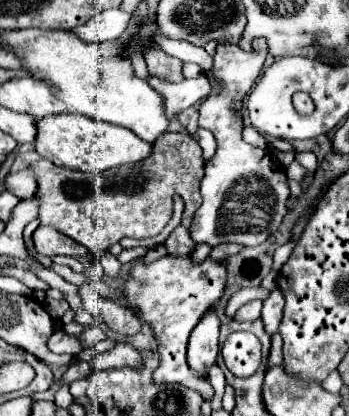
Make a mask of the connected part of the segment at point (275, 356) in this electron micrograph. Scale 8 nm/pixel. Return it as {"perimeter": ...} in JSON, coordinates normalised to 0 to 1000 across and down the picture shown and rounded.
{"perimeter":[[[802,800],[779,805],[779,839],[774,839],[774,863],[768,863],[774,882],[791,873],[808,873],[808,810],[802,810]]]}

